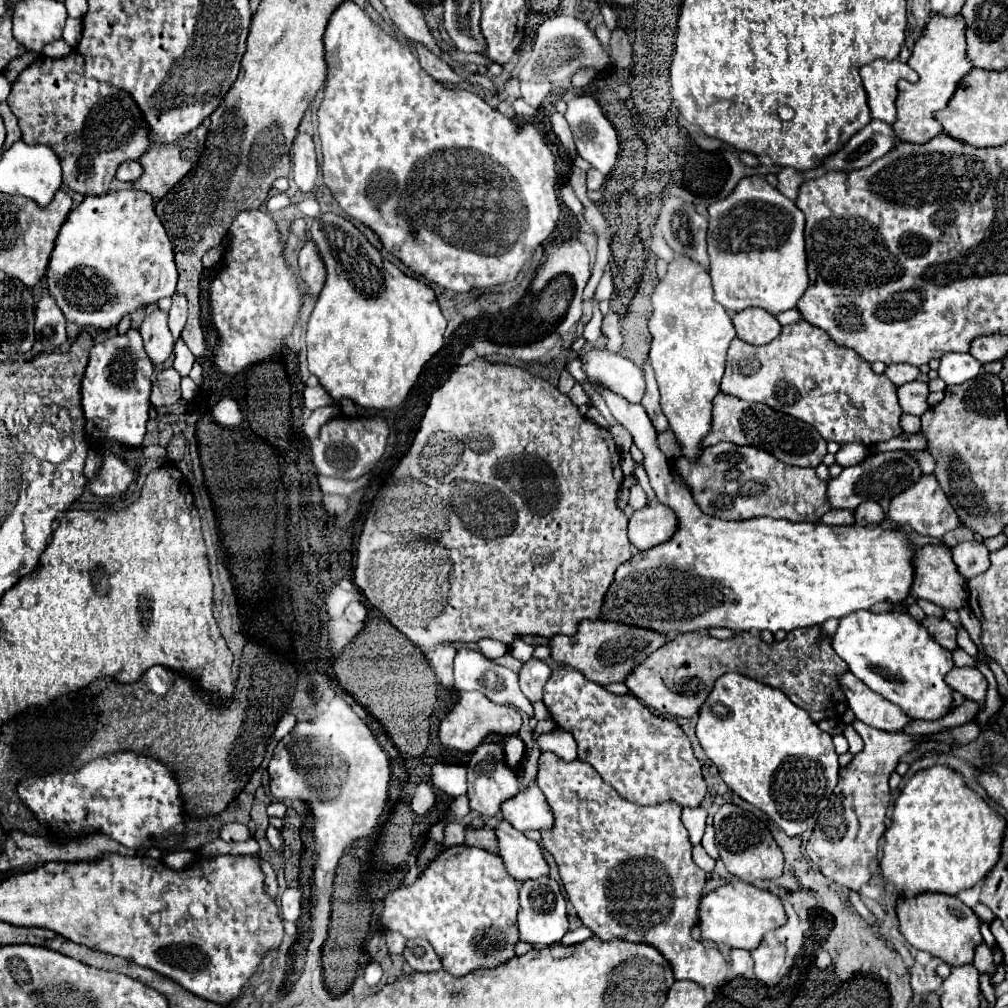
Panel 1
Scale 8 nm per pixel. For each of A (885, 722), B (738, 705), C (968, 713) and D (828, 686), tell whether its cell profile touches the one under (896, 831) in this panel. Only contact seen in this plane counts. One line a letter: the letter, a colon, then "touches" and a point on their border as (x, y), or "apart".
A: apart
B: apart
C: apart
D: apart

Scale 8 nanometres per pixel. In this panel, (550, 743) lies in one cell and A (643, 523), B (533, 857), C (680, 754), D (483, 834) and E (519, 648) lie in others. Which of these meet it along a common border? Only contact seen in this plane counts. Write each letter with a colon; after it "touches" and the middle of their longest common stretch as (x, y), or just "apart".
A: apart
B: apart
C: touches (571, 736)
D: apart
E: apart

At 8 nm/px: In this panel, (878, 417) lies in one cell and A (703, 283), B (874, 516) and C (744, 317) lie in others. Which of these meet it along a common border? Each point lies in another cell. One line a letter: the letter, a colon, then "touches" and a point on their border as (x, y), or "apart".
A: touches (724, 364)
B: apart
C: touches (759, 344)

